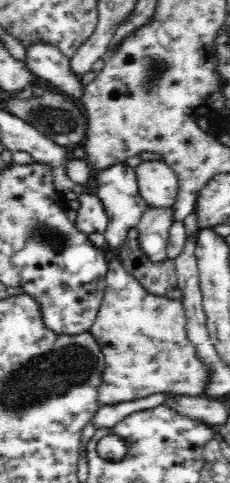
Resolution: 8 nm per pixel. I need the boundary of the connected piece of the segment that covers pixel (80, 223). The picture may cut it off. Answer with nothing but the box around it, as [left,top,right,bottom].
[75,191,109,236]

